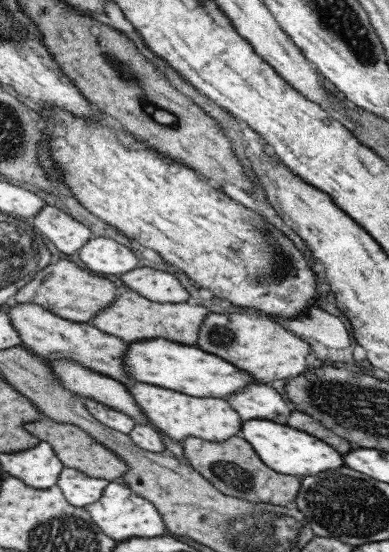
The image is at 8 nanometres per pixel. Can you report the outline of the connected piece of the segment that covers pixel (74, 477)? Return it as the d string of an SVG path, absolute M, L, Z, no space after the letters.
M65 466L59 473L56 483L67 503L77 508L83 508L99 500L107 485L105 479L87 477L87 474Z

